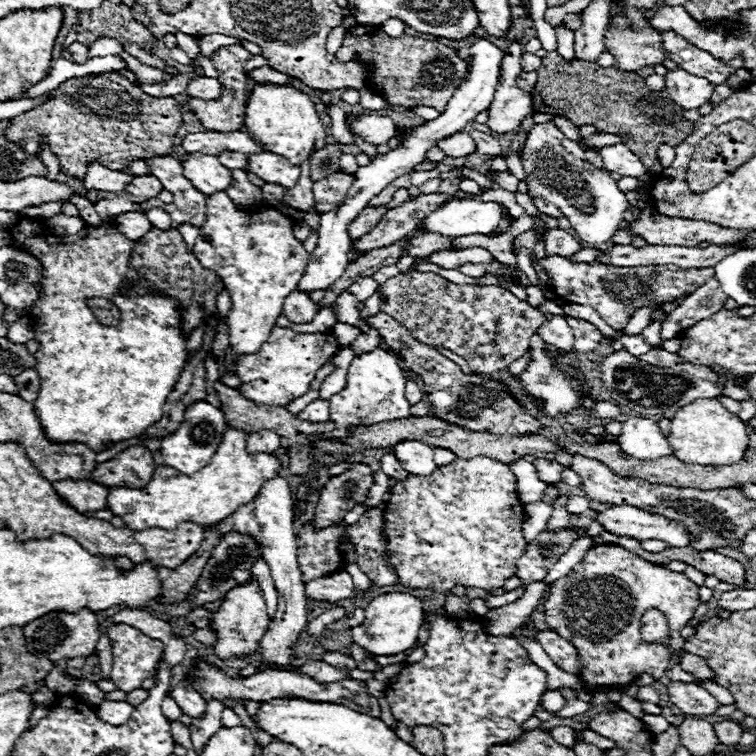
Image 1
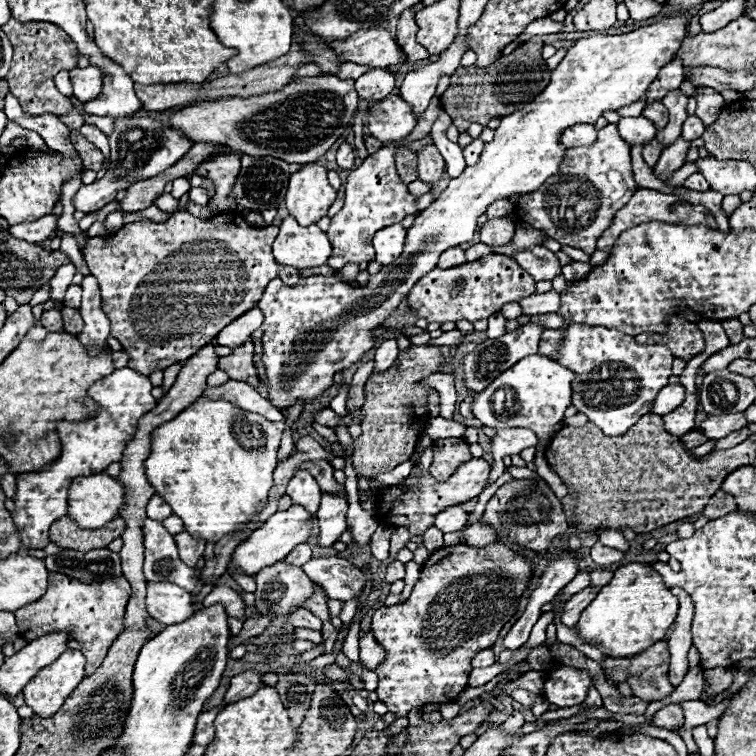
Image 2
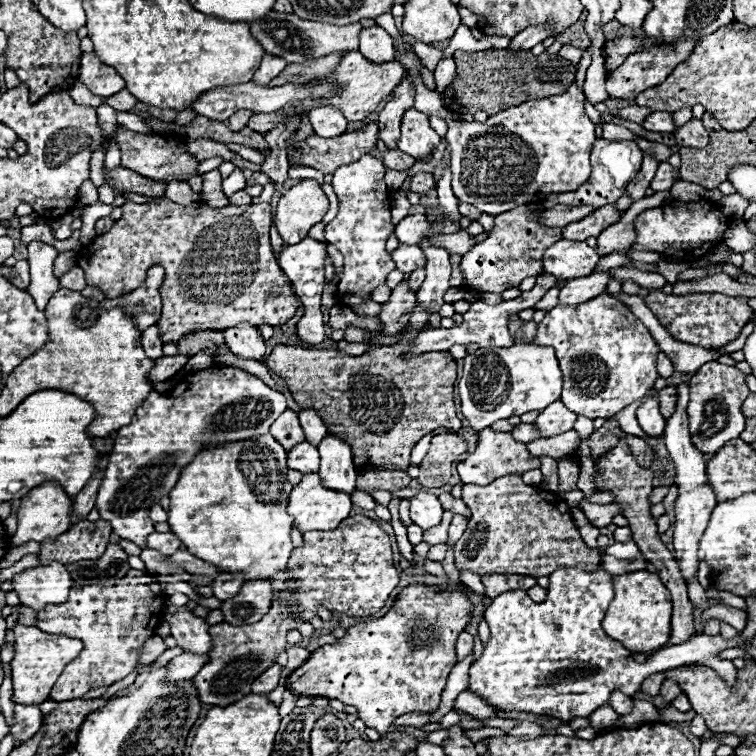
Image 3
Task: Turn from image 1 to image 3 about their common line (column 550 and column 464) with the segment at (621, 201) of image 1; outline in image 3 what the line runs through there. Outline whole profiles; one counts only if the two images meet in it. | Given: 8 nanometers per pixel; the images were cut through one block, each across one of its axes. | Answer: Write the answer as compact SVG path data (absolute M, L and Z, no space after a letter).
M396 52L396 60L402 62L412 74L412 80L416 86L414 108L420 112L426 112L428 116L438 114L438 116L446 118L446 122L448 122L446 142L452 150L452 162L450 162L450 166L452 166L452 188L454 188L454 194L460 202L474 204L476 208L482 208L486 214L498 216L502 212L512 210L514 206L544 202L544 198L548 194L576 190L578 186L582 186L588 180L588 176L590 176L590 150L592 150L592 144L596 140L596 134L594 134L596 124L586 116L586 110L584 110L586 96L582 92L582 86L578 86L576 82L572 82L562 94L522 102L520 106L512 106L512 108L506 108L498 114L492 114L482 124L480 122L458 122L444 108L440 92L436 92L436 90L432 92L424 86L422 78L420 78L418 56L414 56L414 54L400 56Z

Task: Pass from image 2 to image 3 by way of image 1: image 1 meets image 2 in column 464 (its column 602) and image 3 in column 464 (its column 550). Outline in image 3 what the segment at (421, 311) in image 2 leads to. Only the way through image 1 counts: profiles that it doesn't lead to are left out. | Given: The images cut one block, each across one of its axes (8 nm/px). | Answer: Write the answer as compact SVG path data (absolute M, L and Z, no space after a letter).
M518 206L510 212L498 214L496 224L486 240L476 244L460 260L460 270L464 274L464 288L476 292L502 294L508 288L518 288L520 282L528 276L542 274L542 252L562 238L560 228L548 228L536 222L540 210L524 210Z

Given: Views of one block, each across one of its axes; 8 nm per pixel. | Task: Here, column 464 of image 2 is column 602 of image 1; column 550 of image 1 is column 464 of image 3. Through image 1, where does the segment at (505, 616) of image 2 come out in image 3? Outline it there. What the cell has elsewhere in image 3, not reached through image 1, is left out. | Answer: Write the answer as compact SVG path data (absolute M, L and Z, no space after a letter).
M410 584L402 588L390 612L378 620L362 622L350 626L346 634L334 644L320 646L294 674L288 676L286 686L302 696L324 696L338 698L340 702L354 706L358 716L380 732L380 736L388 734L388 726L402 714L408 712L434 712L440 704L440 694L446 686L446 680L454 668L456 660L456 638L472 618L474 604L468 598L468 588L464 584L456 584L448 590L436 592L426 584Z

